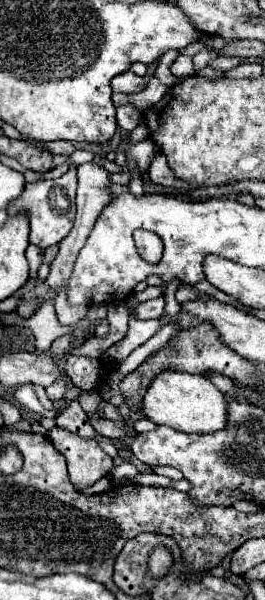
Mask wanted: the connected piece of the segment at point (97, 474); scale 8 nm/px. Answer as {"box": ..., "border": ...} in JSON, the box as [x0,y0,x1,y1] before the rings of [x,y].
{"box":[47,426,113,490],"border":[[[59,426],[49,430],[47,436],[53,442],[53,446],[67,458],[69,478],[77,490],[93,486],[113,468],[113,458],[109,458],[91,438],[83,438]]]}

